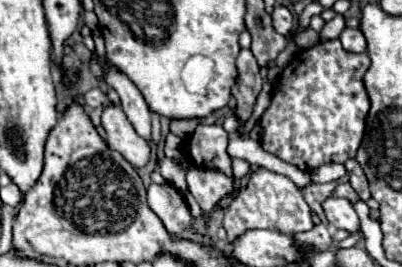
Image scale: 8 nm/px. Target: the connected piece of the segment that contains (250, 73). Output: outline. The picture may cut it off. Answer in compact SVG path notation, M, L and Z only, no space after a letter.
M241 50L239 52L237 72L239 72L239 76L237 76L235 86L231 88L231 94L237 100L237 110L235 110L237 116L241 120L247 120L251 116L255 98L261 92L261 84L263 84L263 78L259 76L257 60L253 58L251 50Z

